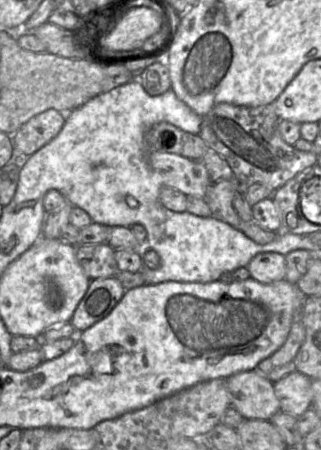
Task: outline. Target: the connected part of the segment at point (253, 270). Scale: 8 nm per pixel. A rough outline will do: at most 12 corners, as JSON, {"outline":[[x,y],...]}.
{"outline":[[260,253],[246,268],[262,284],[281,281],[286,274],[285,256]]}

